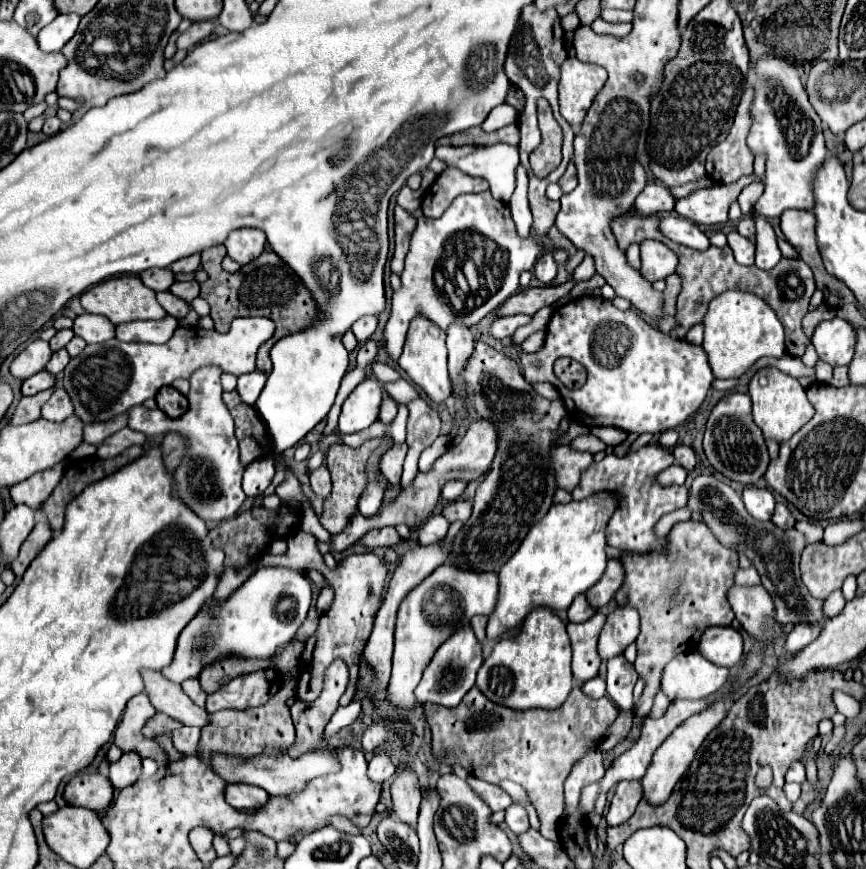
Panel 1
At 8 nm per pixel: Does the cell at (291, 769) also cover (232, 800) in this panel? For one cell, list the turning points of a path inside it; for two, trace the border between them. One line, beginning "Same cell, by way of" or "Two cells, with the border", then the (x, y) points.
Two cells, with the border (229, 784), (241, 783), (251, 786), (258, 786), (259, 788), (263, 788), (263, 790), (266, 790), (267, 794), (270, 794), (270, 796)

